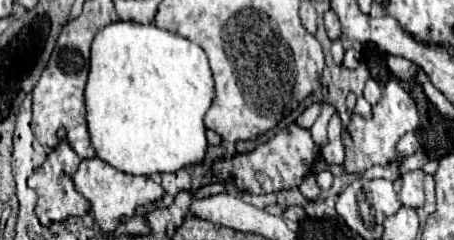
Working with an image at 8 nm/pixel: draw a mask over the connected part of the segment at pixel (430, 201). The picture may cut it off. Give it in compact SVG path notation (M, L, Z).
M427 175L425 177L425 203L423 210L426 210L426 213L432 213L435 210L436 206L436 197L435 197L435 187L433 187L433 177Z

